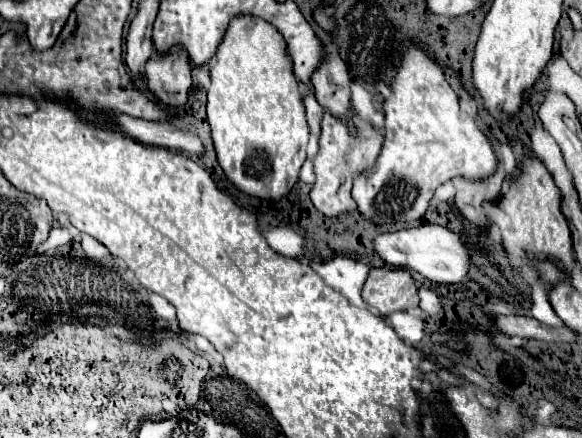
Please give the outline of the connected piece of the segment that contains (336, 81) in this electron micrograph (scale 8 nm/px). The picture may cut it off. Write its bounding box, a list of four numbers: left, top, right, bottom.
[311,51,351,119]

